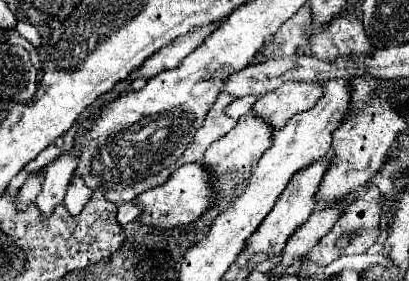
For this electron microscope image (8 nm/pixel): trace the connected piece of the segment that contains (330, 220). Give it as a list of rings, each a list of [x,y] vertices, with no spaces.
[[[339,202],[331,208],[325,208],[325,210],[317,210],[309,216],[309,220],[297,228],[293,232],[293,236],[287,240],[287,246],[285,246],[285,254],[281,258],[283,264],[291,264],[291,260],[295,256],[307,256],[309,250],[317,244],[319,238],[323,238],[331,228],[333,224],[337,222],[339,214],[343,212],[343,208],[347,206],[347,202]]]

